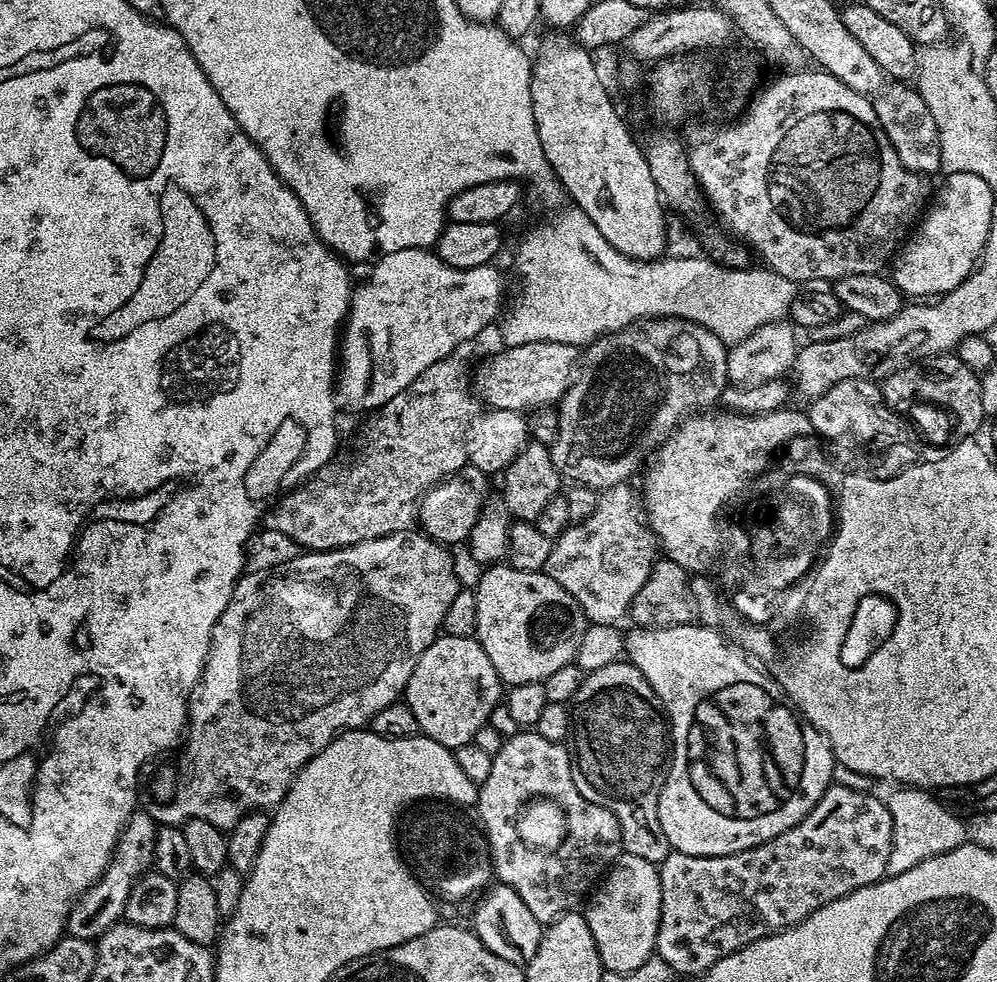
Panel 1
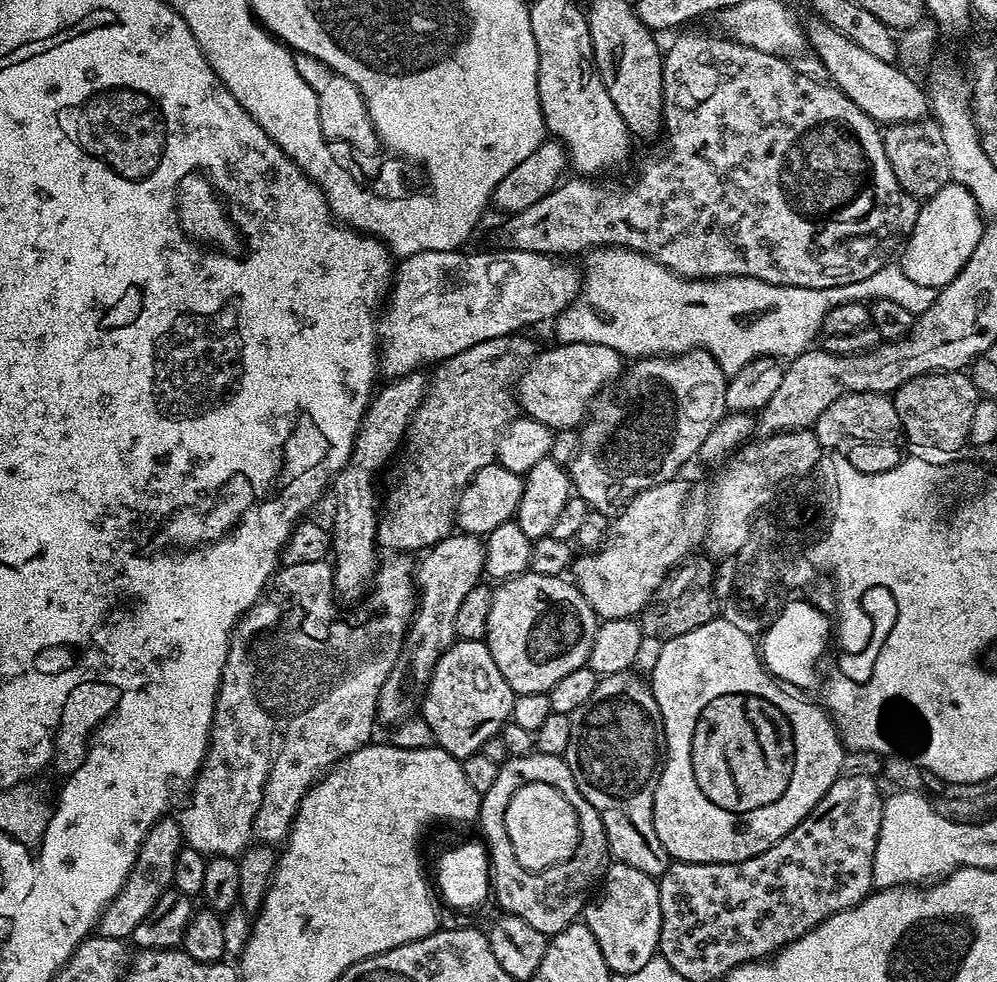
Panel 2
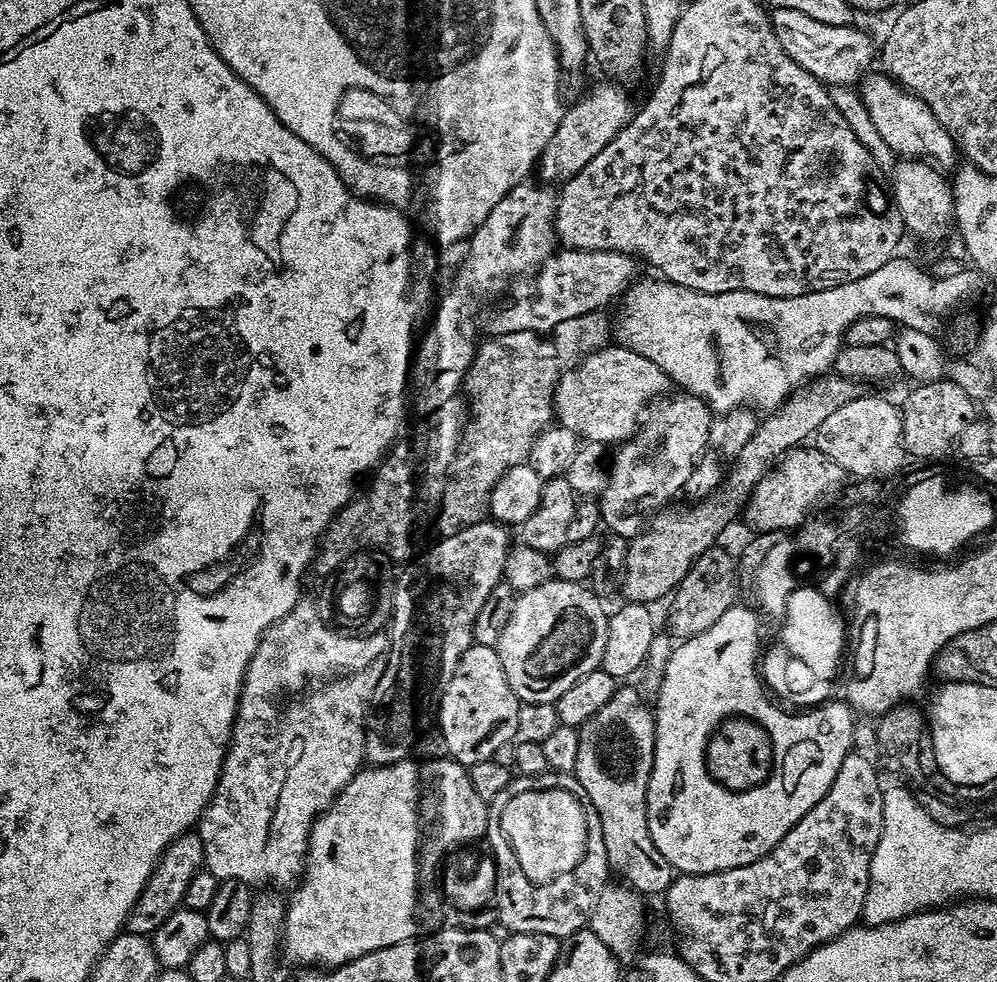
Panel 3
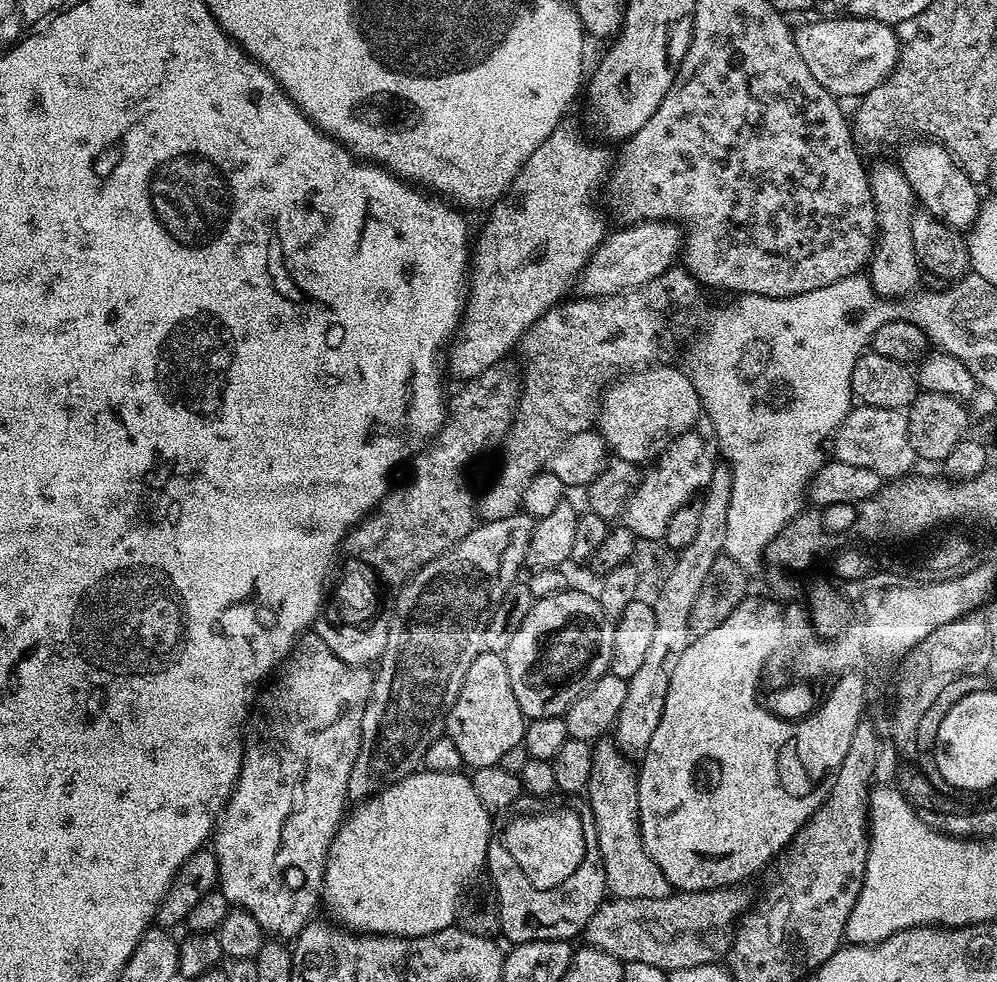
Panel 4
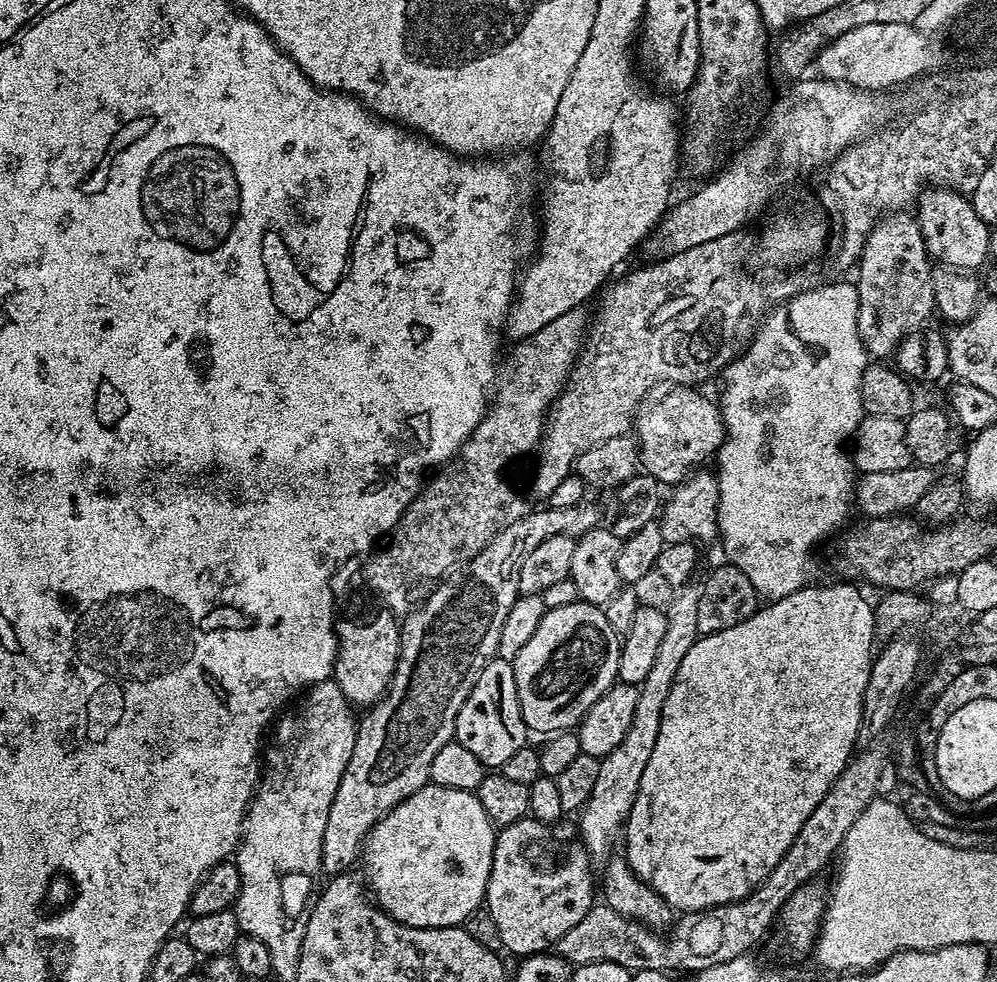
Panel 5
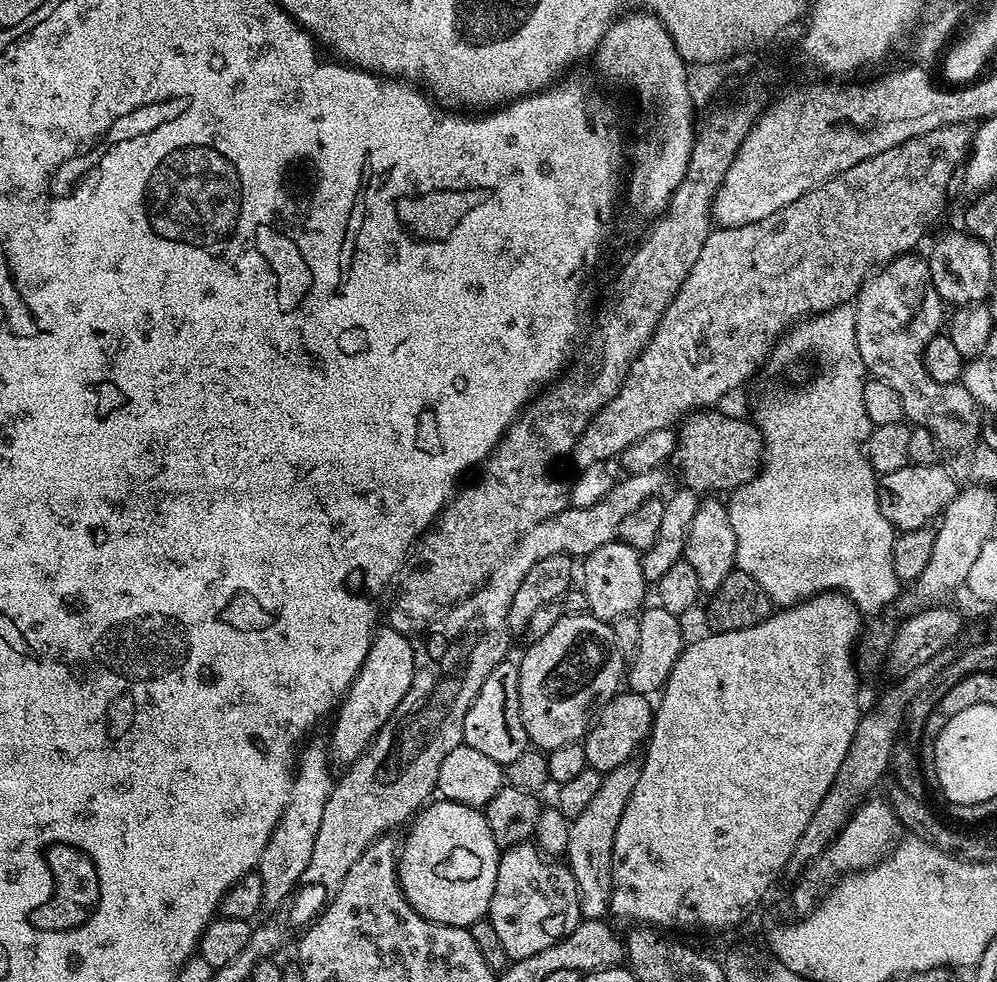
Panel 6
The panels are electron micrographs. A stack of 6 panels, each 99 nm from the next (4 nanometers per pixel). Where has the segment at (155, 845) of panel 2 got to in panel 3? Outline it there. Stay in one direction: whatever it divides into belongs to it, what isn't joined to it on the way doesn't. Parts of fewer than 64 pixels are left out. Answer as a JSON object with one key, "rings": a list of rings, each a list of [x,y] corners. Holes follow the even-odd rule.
{"rings":[[[199,831],[184,832],[161,854],[159,862],[154,866],[138,902],[130,910],[127,931],[151,937],[158,930],[158,926],[162,926],[162,922],[166,922],[166,918],[170,918],[170,914],[174,914],[183,905],[186,886],[190,886],[190,878],[194,878],[194,874],[201,871],[203,863],[204,847]]]}

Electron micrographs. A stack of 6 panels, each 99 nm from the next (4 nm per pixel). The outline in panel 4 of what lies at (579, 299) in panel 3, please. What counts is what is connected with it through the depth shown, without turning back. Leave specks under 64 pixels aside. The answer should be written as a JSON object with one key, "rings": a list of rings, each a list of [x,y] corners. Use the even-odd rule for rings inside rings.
{"rings":[[[644,220],[641,224],[630,224],[607,237],[594,250],[594,254],[580,271],[578,292],[581,297],[613,296],[631,288],[642,286],[658,278],[667,268],[677,263],[682,252],[681,227],[666,220]]]}

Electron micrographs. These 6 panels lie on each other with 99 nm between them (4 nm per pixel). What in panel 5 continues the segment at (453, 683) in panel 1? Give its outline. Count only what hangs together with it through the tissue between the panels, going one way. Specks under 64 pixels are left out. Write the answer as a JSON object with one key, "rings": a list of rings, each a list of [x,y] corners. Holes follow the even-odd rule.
{"rings":[[[491,660],[478,674],[478,682],[474,682],[474,690],[470,690],[470,698],[462,702],[462,710],[458,710],[456,719],[455,743],[466,746],[478,762],[484,764],[485,769],[499,770],[517,750],[522,750],[529,743],[530,733],[524,724],[522,710],[518,706],[518,686],[514,682],[514,670],[510,660]]]}

